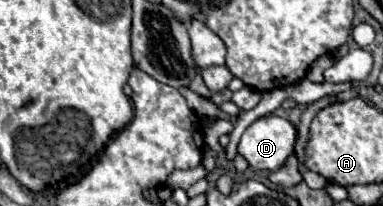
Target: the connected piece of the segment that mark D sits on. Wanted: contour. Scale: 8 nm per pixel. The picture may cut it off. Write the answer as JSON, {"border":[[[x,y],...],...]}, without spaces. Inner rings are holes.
{"border":[[[268,114],[246,128],[238,152],[256,170],[278,170],[294,154],[294,144],[294,124],[288,118]]]}

